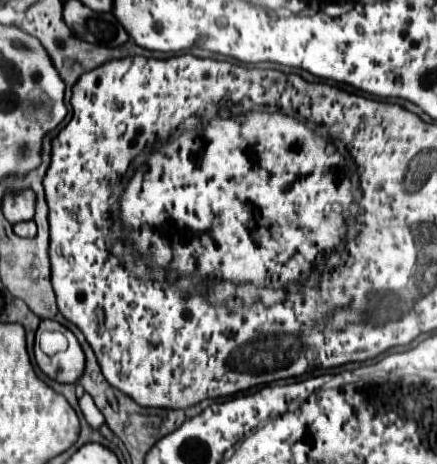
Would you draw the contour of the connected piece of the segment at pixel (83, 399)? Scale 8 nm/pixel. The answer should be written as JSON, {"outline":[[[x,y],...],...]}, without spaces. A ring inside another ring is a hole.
{"outline":[[[77,385],[77,399],[79,399],[79,407],[87,419],[87,423],[93,427],[93,429],[99,429],[103,423],[105,423],[105,417],[101,415],[101,411],[95,407],[91,395],[87,395],[81,385]]]}

